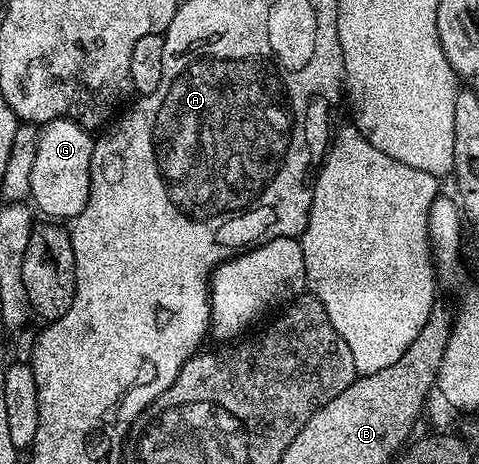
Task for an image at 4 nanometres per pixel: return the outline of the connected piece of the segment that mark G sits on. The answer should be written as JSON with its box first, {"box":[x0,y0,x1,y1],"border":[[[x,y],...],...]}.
{"box":[30,118,94,220],"border":[[[56,118],[39,127],[38,150],[34,152],[34,172],[30,172],[30,198],[35,209],[52,220],[74,220],[86,208],[90,196],[90,160],[94,138],[71,118]]]}

